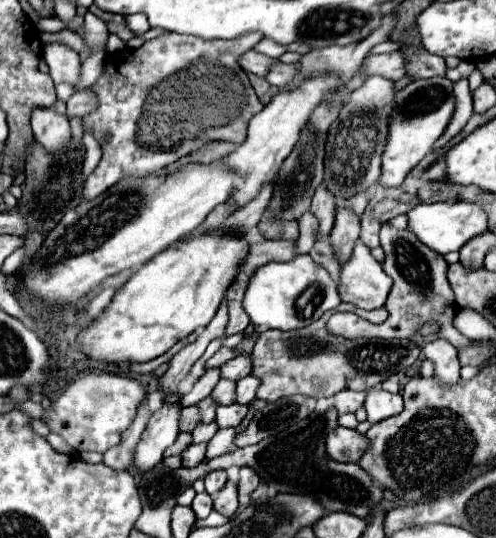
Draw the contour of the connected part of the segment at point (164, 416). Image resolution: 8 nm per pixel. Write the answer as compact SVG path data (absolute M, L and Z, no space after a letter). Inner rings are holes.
M164 404L158 412L150 416L148 426L142 432L142 438L134 448L134 458L130 466L136 472L148 472L162 462L164 450L172 446L178 436L180 410L182 408L178 404Z

